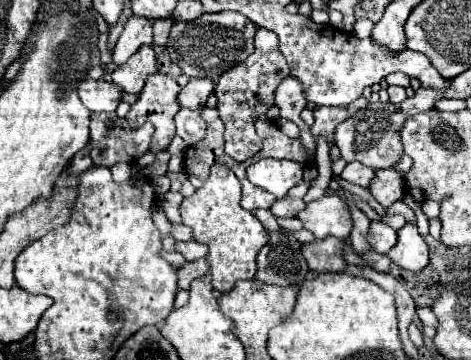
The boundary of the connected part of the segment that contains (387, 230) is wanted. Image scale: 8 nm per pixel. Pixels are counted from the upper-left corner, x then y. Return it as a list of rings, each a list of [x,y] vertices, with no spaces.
[[[371,221],[367,241],[373,247],[373,251],[377,251],[377,253],[389,253],[391,247],[397,243],[397,229],[389,227],[383,221]]]

